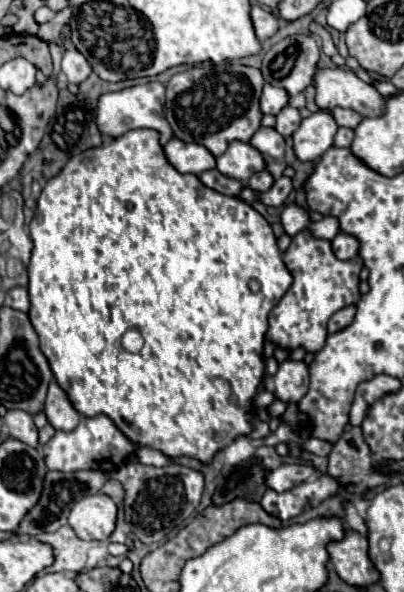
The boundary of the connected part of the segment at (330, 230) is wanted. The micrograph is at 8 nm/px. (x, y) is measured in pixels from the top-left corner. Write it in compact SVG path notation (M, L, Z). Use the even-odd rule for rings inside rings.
M324 217L322 221L316 221L308 227L316 237L326 237L326 239L334 239L336 233L340 231L340 223L336 217Z

